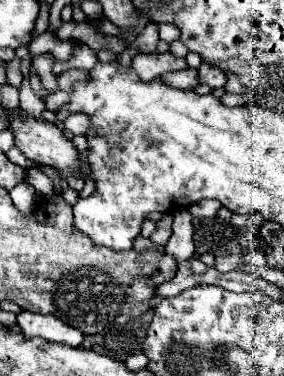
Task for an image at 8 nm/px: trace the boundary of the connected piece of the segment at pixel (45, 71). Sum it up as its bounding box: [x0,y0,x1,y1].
[32,54,56,90]

